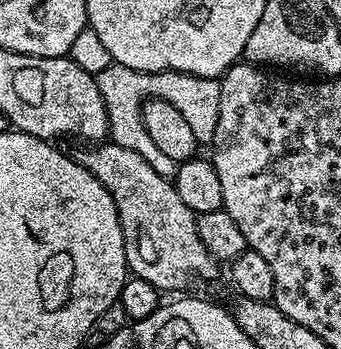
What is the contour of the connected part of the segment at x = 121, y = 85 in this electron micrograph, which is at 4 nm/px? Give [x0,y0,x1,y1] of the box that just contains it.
[95,63,219,177]

